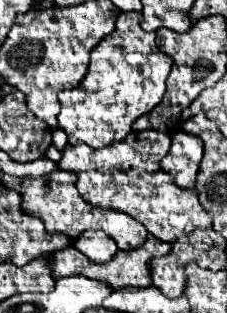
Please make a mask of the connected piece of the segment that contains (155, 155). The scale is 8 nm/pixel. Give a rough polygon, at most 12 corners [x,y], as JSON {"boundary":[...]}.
{"boundary":[[171,136],[65,146],[81,198],[161,242],[211,228],[197,192],[159,162]]}

